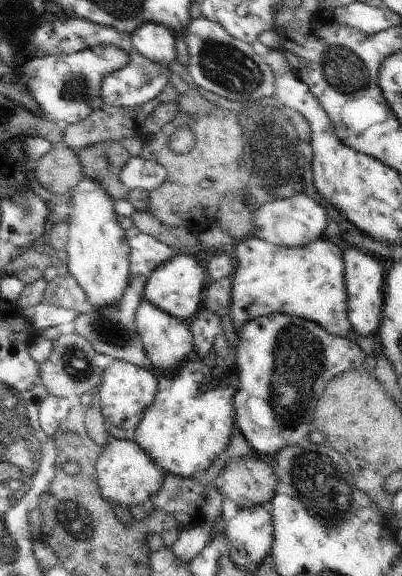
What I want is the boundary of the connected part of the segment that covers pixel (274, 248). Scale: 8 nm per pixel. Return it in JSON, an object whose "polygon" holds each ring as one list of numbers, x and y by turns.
{"polygon":[[252,235,238,241,232,250,237,272,231,289,230,319,237,335,247,321,276,312,313,321,333,336,348,335,352,326,347,314,344,252,335,243,319,238,309,245,286,247]]}

